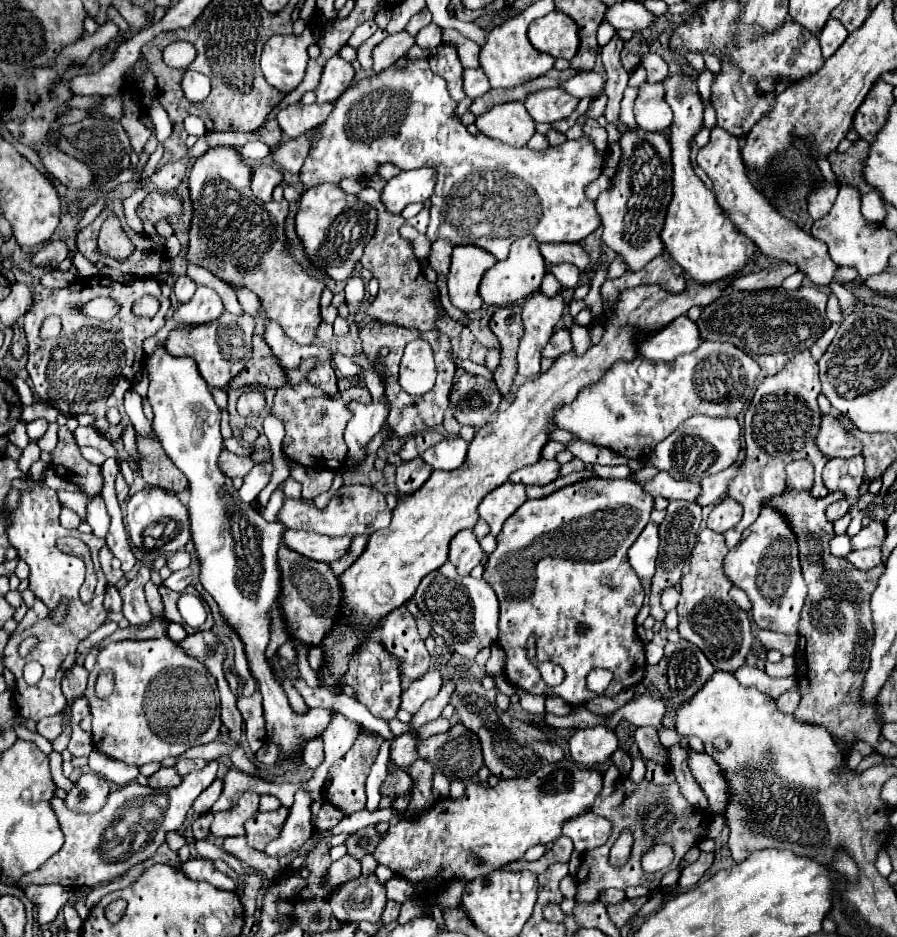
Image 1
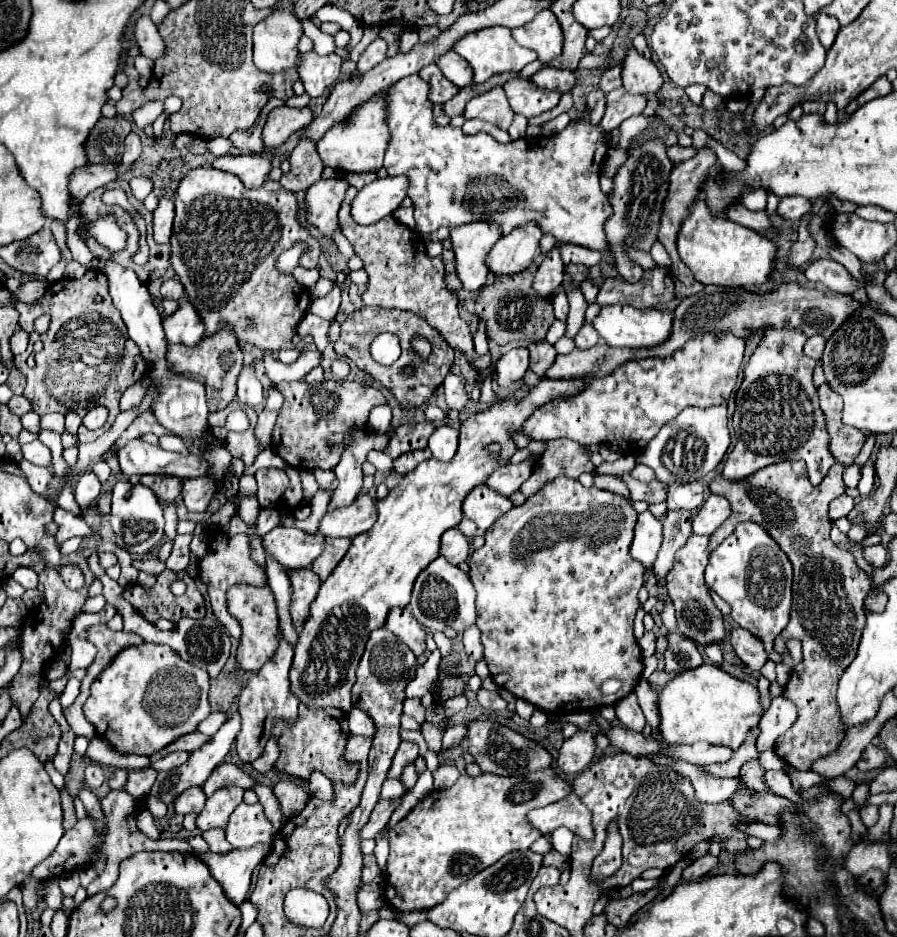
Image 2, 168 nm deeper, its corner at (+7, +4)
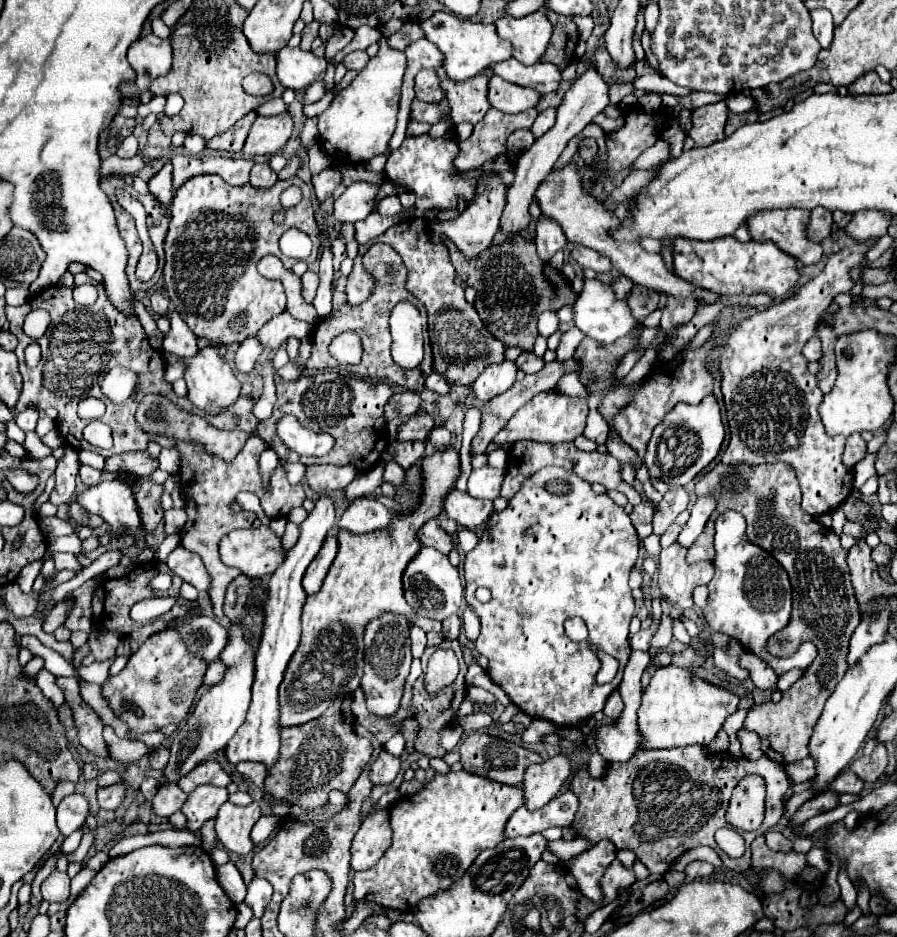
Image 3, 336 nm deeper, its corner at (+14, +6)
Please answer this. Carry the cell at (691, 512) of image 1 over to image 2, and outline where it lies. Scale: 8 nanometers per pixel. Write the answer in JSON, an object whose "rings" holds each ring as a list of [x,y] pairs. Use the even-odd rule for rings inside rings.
{"rings":[[[667,511],[663,519],[663,545],[653,563],[655,575],[665,577],[669,573],[675,551],[681,545],[685,545],[685,541],[691,535],[691,519],[693,519],[691,511]]]}

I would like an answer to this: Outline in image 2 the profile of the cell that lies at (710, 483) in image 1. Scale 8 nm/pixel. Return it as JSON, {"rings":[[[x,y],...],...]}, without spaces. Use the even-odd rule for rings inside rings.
{"rings":[[[669,483],[667,507],[669,509],[695,509],[703,503],[703,483]]]}

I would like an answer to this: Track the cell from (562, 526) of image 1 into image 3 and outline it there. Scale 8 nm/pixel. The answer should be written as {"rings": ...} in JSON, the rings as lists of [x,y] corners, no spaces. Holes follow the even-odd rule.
{"rings":[[[562,467],[540,469],[534,477],[524,481],[522,489],[510,499],[504,511],[494,513],[488,519],[480,543],[464,557],[464,599],[480,619],[480,637],[474,645],[478,655],[488,659],[486,673],[524,713],[554,721],[556,725],[580,723],[602,711],[610,693],[618,689],[622,669],[630,657],[628,625],[634,615],[634,599],[628,587],[628,577],[636,565],[638,549],[640,541],[628,513],[606,493],[594,493],[588,481],[564,471]],[[552,479],[568,483],[568,495],[550,493],[546,483]],[[478,587],[488,587],[492,591],[488,603],[476,601],[474,591]],[[568,617],[584,619],[588,639],[576,643],[564,633],[564,621]],[[594,645],[620,661],[618,675],[606,685],[596,683],[600,659],[592,649]]]}

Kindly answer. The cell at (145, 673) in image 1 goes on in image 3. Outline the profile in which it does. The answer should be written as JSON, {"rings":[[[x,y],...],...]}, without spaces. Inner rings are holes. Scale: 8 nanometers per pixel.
{"rings":[[[164,629],[148,637],[148,641],[130,657],[128,665],[118,675],[108,677],[104,681],[102,695],[108,701],[108,707],[114,711],[114,715],[128,725],[130,739],[136,739],[138,735],[160,731],[166,725],[178,725],[186,721],[196,701],[196,691],[204,681],[204,673],[206,663],[188,653],[178,631]],[[124,699],[132,699],[142,709],[142,715],[138,717],[130,711],[124,711]]]}

